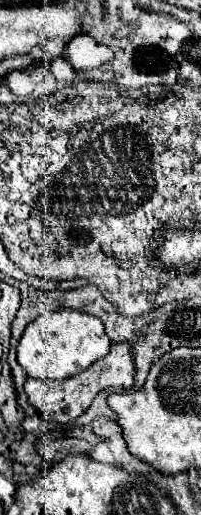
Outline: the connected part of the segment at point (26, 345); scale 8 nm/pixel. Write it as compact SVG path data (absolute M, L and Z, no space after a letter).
M61 310L41 314L37 320L27 324L19 344L17 344L17 362L27 372L27 376L43 380L63 380L77 372L83 372L93 362L103 358L109 352L111 340L105 336L103 322L97 316L79 312L79 310Z

